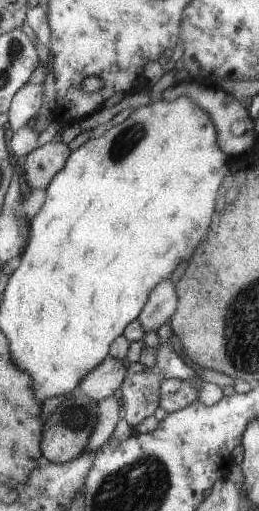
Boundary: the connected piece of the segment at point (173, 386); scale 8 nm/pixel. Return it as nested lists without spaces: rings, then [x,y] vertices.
[[[164,379],[158,387],[157,407],[164,409],[167,414],[179,411],[196,401],[198,391],[204,387],[204,384],[199,382],[196,386],[190,386],[178,379]]]

